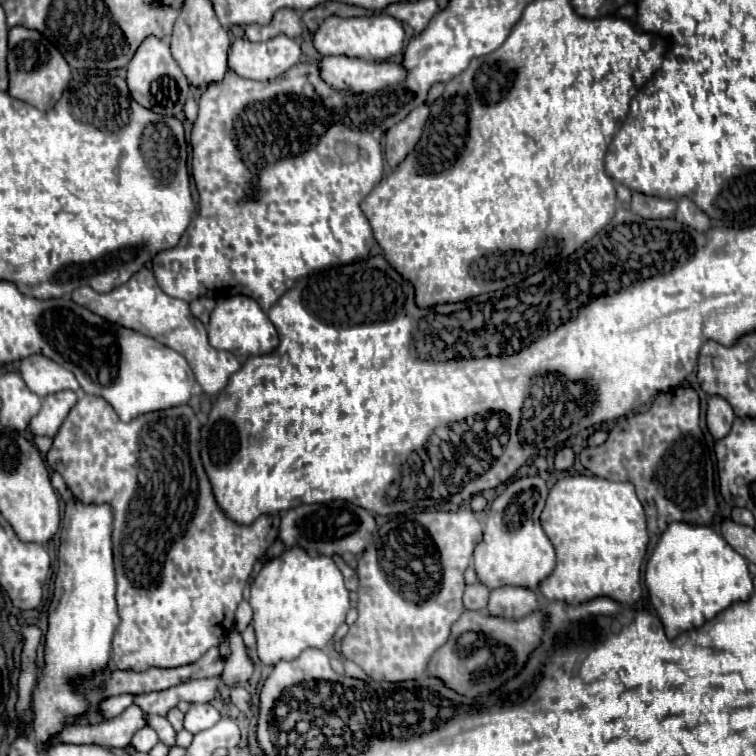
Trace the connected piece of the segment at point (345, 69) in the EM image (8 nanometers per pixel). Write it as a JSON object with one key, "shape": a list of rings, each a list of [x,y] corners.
{"shape":[[[324,56],[318,66],[320,76],[328,86],[352,94],[378,92],[406,78],[406,70],[396,62],[366,62],[348,56]]]}

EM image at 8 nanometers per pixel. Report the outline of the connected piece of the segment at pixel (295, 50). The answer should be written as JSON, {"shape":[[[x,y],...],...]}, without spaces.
{"shape":[[[278,34],[268,42],[250,42],[236,38],[228,52],[228,66],[242,78],[272,80],[300,62],[300,44],[286,34]]]}

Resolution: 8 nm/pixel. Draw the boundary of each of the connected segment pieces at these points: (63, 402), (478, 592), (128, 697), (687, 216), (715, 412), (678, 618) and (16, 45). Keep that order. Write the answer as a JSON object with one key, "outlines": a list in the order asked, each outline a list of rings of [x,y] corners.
{"outlines":[[[[70,390],[56,392],[56,394],[50,394],[50,396],[42,398],[40,412],[30,420],[32,434],[52,438],[58,432],[64,418],[68,416],[70,408],[76,404],[76,400],[78,400],[78,394],[70,392]]],[[[482,582],[468,584],[466,590],[464,590],[466,610],[484,610],[486,604],[488,604],[488,596],[490,596],[490,588],[484,586]]],[[[120,694],[120,696],[110,696],[110,698],[104,698],[100,704],[98,704],[98,712],[104,716],[104,718],[114,718],[116,714],[122,714],[130,704],[132,704],[132,694]]],[[[682,198],[678,200],[678,210],[674,216],[678,222],[698,230],[698,232],[706,232],[710,228],[710,218],[708,214],[704,214],[690,198]]],[[[710,396],[708,406],[706,406],[706,426],[710,434],[716,440],[724,438],[732,426],[732,420],[734,420],[732,406],[720,396]]],[[[672,522],[648,558],[644,582],[668,638],[698,628],[732,602],[746,602],[754,590],[746,560],[710,526]]],[[[14,26],[8,34],[8,72],[10,72],[10,88],[8,94],[22,102],[36,106],[38,110],[50,110],[66,90],[72,72],[64,56],[48,42],[38,30],[26,26]]]]}

